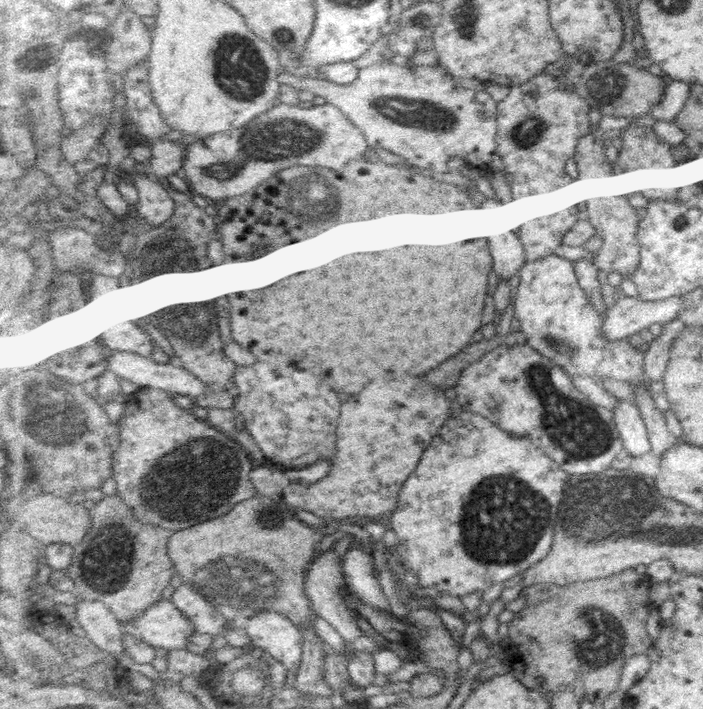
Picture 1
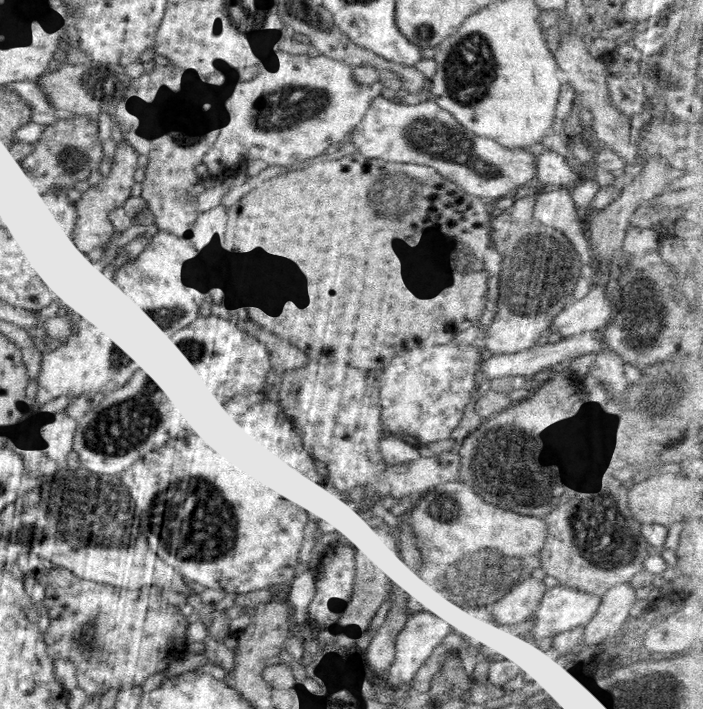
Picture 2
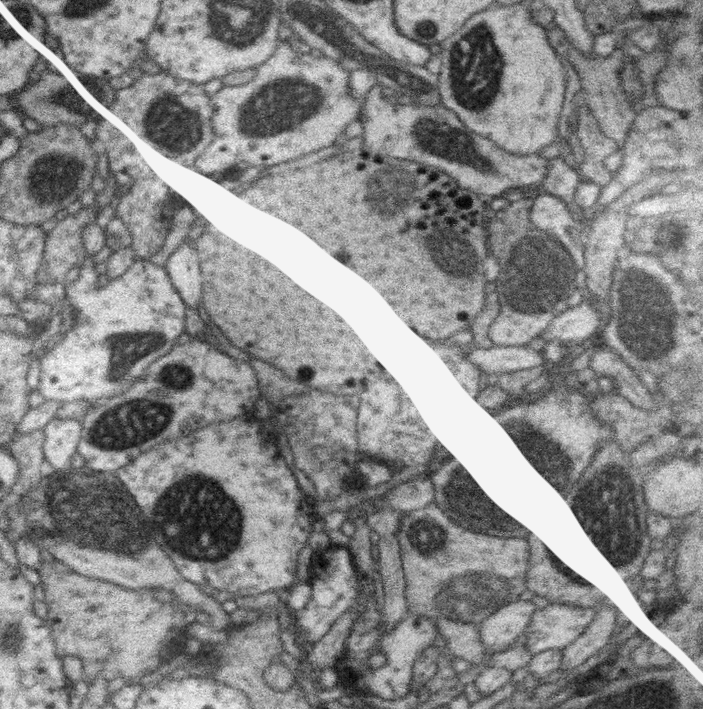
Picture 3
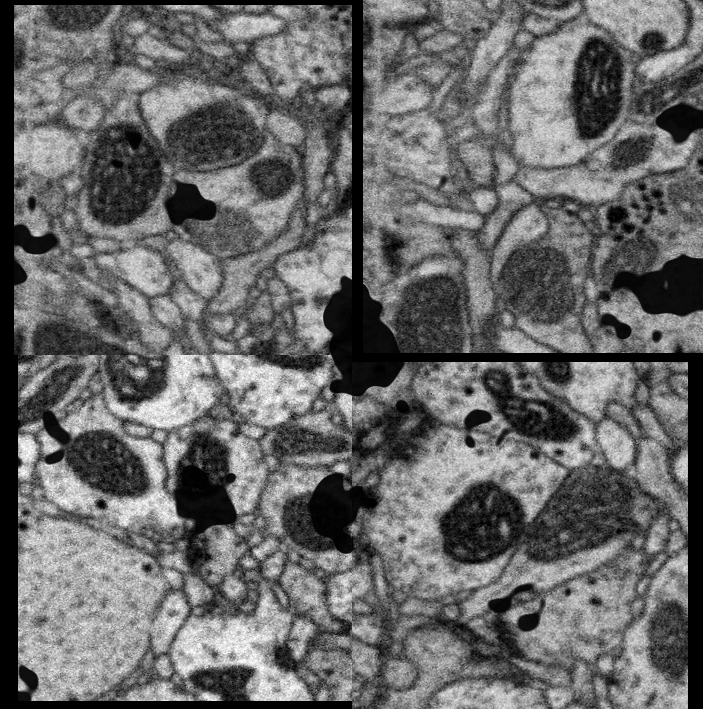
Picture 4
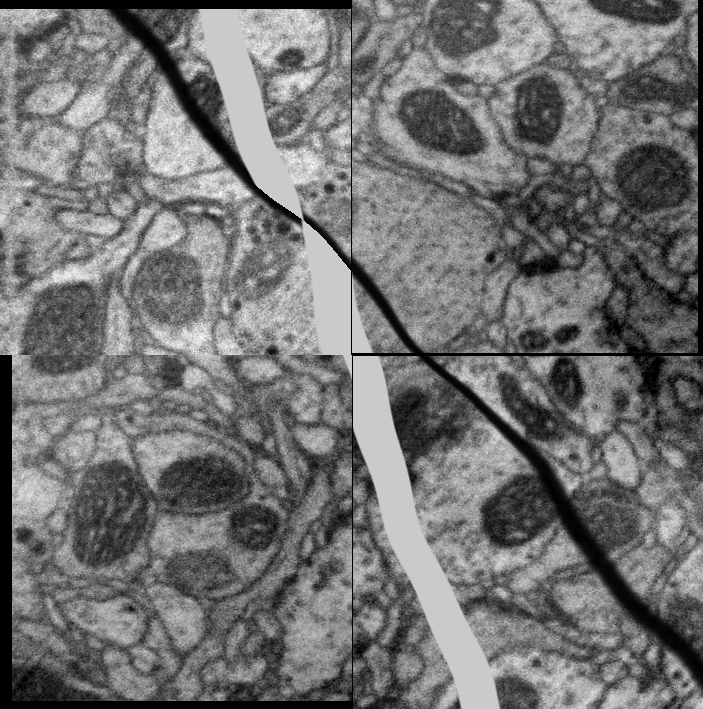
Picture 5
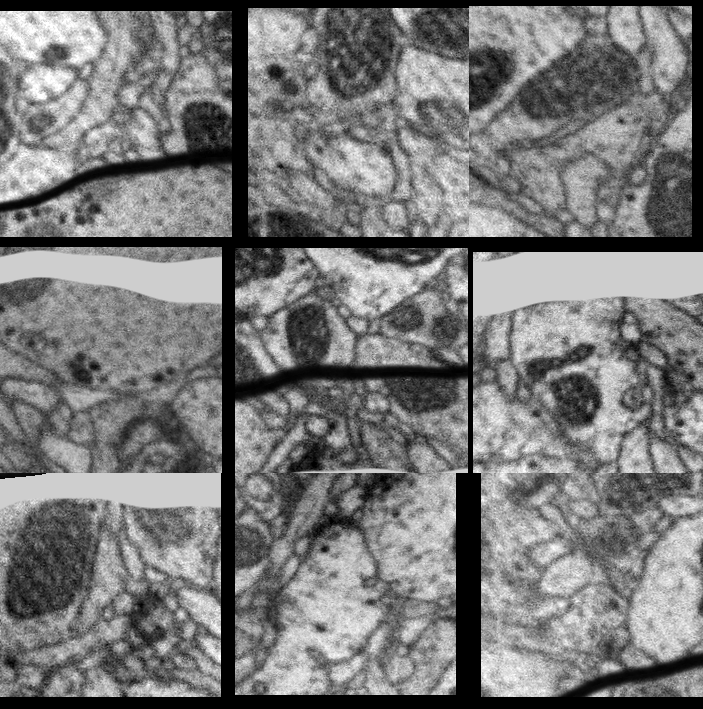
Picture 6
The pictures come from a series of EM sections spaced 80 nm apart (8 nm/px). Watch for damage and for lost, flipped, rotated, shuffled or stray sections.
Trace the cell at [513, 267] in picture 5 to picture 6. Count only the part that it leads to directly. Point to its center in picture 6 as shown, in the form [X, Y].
[498, 348]

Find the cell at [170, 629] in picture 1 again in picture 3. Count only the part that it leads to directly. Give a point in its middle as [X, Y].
[552, 626]

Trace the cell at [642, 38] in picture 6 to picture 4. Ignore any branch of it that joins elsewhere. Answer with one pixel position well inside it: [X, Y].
[615, 440]

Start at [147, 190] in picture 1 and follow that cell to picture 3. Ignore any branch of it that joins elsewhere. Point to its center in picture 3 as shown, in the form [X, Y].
[548, 216]

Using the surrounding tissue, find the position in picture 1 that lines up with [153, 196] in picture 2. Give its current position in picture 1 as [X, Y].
[564, 219]

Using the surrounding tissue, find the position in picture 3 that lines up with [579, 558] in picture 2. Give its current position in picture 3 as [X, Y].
[561, 576]

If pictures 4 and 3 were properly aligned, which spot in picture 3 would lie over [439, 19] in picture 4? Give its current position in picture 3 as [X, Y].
[632, 14]

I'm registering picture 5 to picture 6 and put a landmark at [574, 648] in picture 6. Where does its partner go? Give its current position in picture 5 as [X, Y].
[88, 183]

